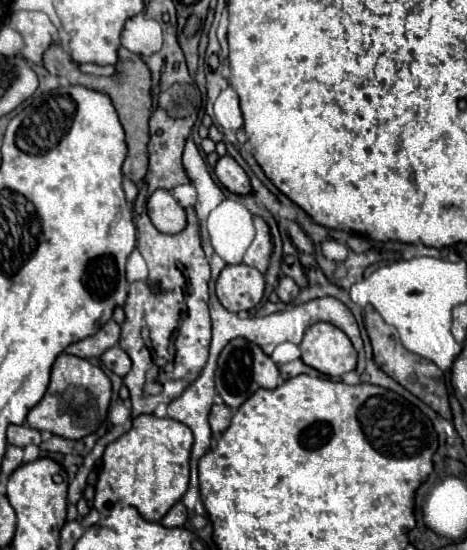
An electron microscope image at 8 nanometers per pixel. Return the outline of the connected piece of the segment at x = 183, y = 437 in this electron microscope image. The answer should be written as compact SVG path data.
M153 414L133 418L131 430L105 446L95 486L95 510L109 514L119 502L123 506L135 506L145 520L161 522L167 510L181 500L189 486L191 446L191 428L173 418L157 418Z

